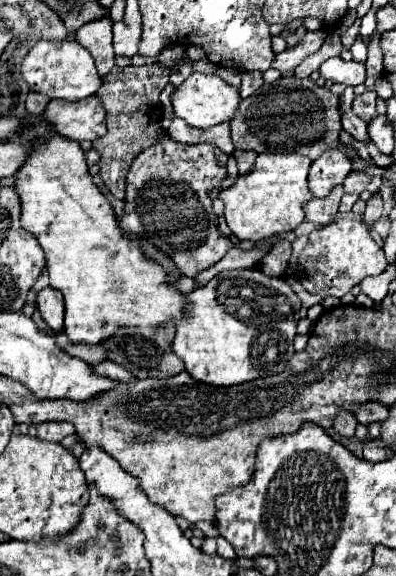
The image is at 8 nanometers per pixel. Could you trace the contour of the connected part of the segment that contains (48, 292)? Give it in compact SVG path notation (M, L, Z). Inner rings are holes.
M45 287L37 295L37 309L41 319L47 323L49 329L59 333L63 329L63 295L53 287Z

